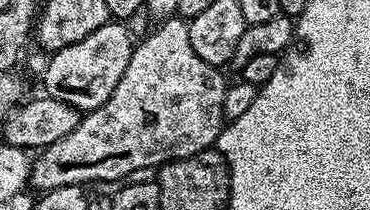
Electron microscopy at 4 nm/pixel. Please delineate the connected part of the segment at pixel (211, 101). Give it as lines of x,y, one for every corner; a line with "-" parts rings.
171,16
161,19
155,26
158,27
139,46
137,43
131,49
128,68
124,68
120,84
112,88
112,96
108,96
100,108
83,113
80,124
76,124
76,128
72,128
64,140
56,140
56,144
46,147
31,161
28,182
31,187
35,186
35,191
45,192
65,186
85,187
86,182
121,183
140,168
157,168
163,162
178,162
209,151
217,143
227,121
224,92
228,78
222,75
219,67
196,56
187,19

